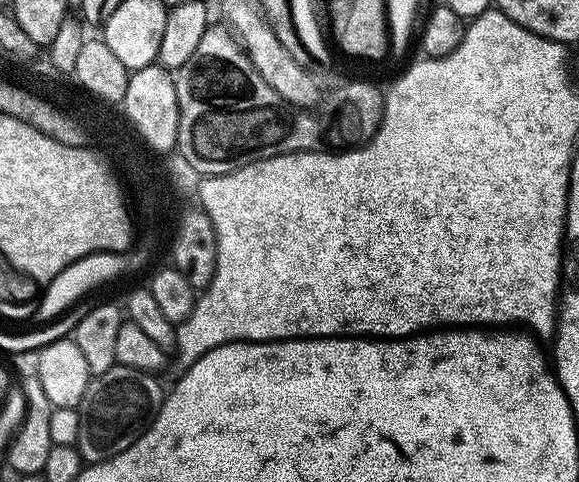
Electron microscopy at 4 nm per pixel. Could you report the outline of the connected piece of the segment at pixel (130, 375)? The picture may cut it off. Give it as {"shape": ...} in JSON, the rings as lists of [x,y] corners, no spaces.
{"shape":[[[117,364],[101,376],[93,376],[85,399],[77,405],[79,438],[75,445],[86,465],[98,464],[123,454],[157,419],[163,403],[163,388],[156,375]]]}

